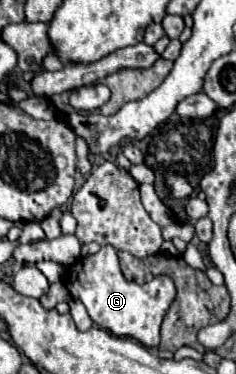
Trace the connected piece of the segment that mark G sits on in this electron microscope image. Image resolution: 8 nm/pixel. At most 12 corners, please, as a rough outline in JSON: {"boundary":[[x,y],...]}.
{"boundary":[[116,249],[82,257],[64,285],[98,327],[158,347],[168,275],[126,281]]}

